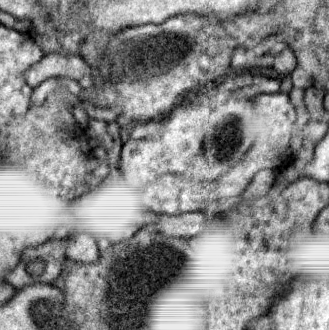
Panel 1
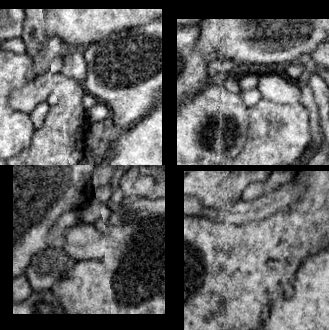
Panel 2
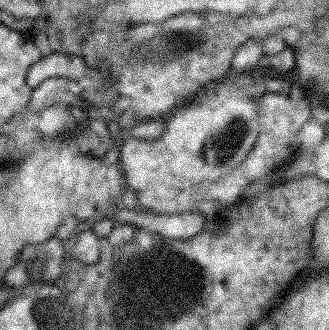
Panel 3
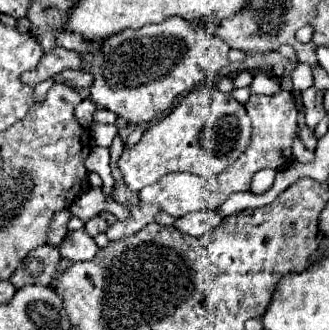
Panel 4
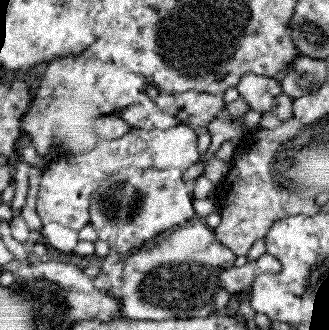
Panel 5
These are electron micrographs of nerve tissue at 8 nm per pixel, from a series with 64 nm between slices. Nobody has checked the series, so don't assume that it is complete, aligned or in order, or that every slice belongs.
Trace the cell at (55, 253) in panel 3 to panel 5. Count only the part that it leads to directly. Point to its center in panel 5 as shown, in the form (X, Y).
(305, 74)

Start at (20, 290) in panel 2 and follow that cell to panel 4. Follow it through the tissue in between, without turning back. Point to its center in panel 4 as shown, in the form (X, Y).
(2, 292)

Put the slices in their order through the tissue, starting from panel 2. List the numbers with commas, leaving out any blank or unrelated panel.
2, 5, 4, 1, 3

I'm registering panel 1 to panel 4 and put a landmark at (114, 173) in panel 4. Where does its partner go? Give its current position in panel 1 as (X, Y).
(114, 173)

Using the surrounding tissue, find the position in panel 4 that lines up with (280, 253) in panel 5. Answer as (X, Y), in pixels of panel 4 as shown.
(17, 92)

